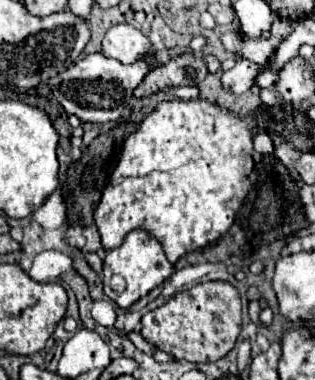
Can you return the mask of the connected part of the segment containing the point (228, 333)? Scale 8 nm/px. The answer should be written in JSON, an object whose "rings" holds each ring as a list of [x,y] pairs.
{"rings":[[[224,280],[200,282],[190,290],[176,292],[166,304],[146,312],[142,316],[142,336],[158,346],[160,350],[172,354],[186,362],[214,362],[226,356],[240,334],[242,328],[242,300],[240,292]]]}

